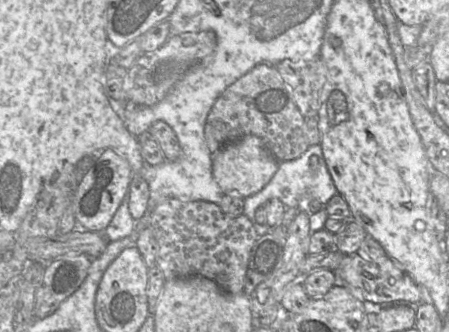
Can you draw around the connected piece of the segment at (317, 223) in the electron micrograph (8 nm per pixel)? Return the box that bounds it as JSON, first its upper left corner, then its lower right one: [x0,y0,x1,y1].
[243,145,338,236]

